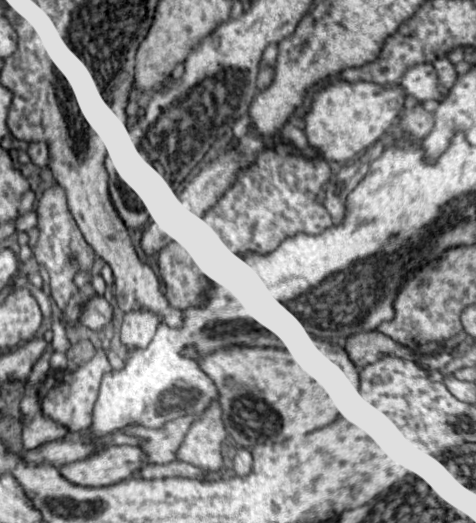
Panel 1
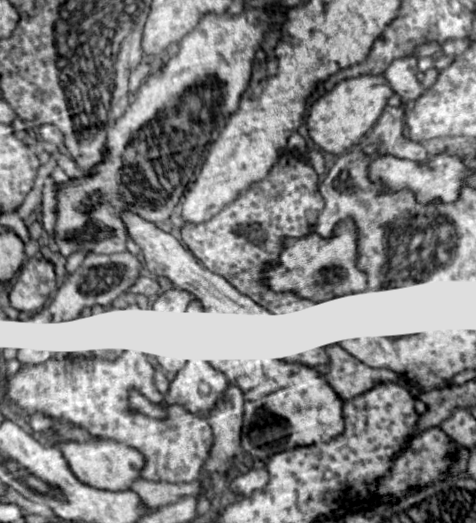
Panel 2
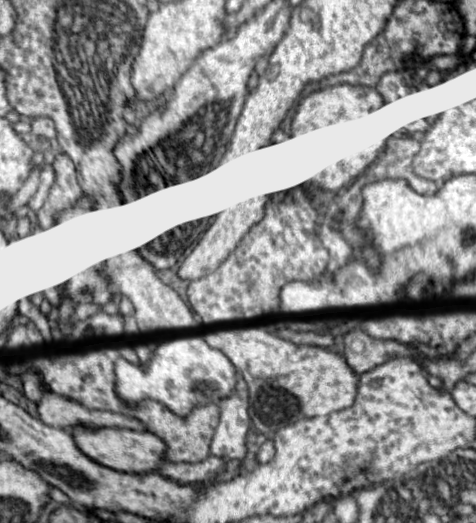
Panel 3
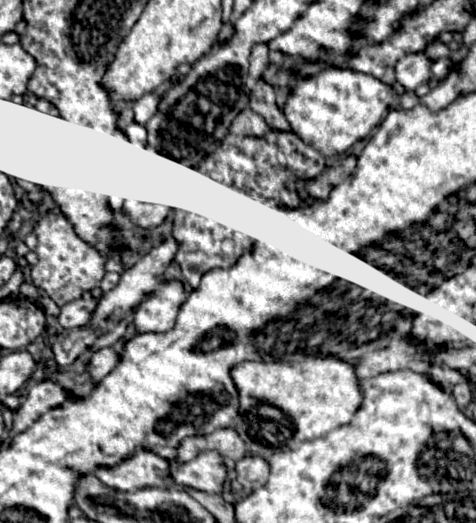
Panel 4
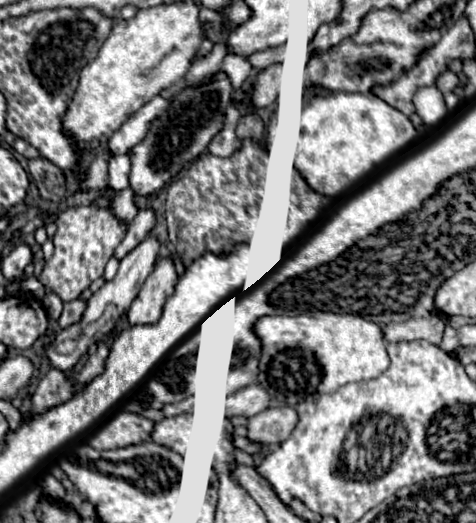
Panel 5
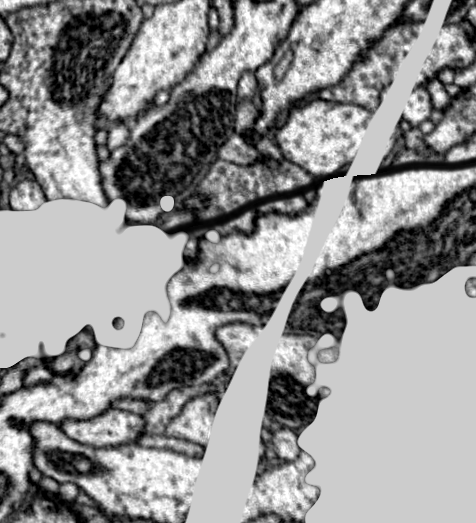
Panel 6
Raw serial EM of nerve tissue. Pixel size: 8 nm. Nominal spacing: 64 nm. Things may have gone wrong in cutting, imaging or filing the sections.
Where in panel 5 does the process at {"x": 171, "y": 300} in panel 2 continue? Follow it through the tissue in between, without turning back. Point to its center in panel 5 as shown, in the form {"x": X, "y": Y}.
{"x": 148, "y": 306}

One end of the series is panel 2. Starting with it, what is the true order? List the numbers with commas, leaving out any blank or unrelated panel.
2, 3, 1, 6, 4, 5

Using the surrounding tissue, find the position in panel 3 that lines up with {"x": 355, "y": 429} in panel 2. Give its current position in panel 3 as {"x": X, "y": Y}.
{"x": 362, "y": 404}

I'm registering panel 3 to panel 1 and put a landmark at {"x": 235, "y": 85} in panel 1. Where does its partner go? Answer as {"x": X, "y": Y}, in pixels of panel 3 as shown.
{"x": 224, "y": 107}

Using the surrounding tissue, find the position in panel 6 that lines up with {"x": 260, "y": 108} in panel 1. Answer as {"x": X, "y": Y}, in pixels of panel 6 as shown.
{"x": 244, "y": 133}

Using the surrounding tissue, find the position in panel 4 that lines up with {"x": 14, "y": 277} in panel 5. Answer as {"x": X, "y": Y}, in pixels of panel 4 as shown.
{"x": 3, "y": 280}

